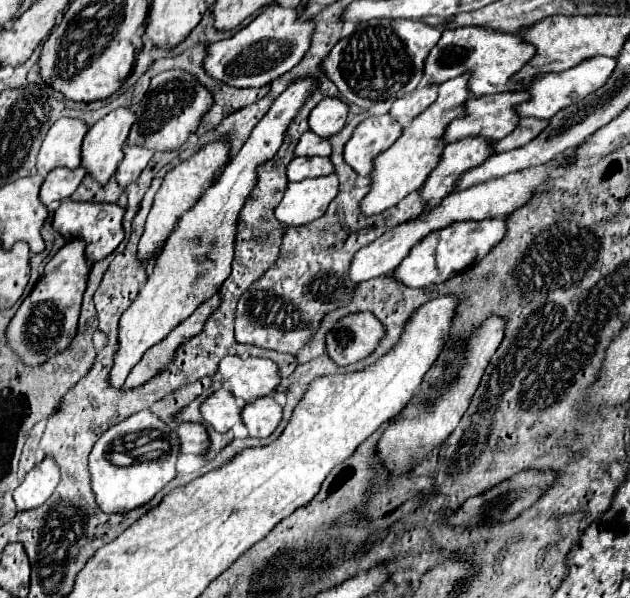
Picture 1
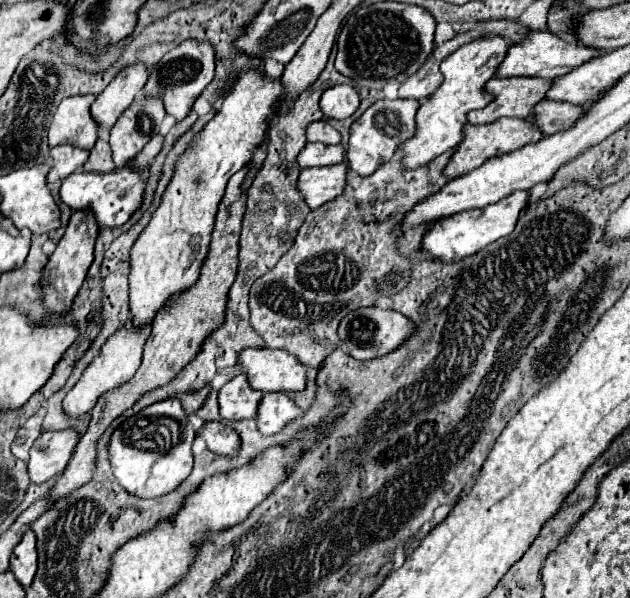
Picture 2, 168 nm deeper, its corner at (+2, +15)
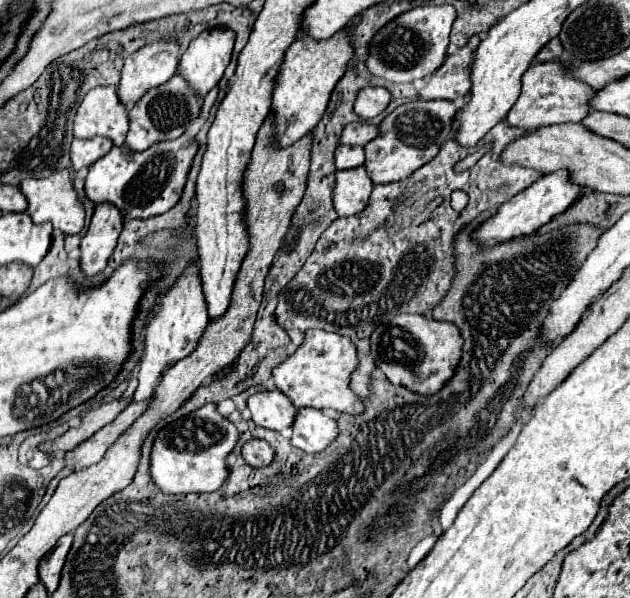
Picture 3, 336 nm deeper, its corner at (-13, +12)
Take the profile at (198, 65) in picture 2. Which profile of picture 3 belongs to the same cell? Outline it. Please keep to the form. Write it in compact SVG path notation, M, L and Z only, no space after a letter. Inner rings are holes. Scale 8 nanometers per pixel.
M227 29L205 31L193 39L179 59L177 75L185 77L189 87L203 99L223 77L233 51L235 37Z

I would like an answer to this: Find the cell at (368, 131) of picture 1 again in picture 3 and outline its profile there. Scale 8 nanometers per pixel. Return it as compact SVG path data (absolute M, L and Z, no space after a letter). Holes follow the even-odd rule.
M415 99L411 103L393 109L381 123L379 133L373 141L365 145L365 167L373 183L393 183L405 179L423 163L433 159L449 137L451 119L457 107L451 101L423 101Z

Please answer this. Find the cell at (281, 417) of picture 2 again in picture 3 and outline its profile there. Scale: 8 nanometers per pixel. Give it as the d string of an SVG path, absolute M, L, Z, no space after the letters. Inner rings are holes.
M303 407L297 411L291 425L291 443L305 453L319 453L335 439L335 419L319 409Z

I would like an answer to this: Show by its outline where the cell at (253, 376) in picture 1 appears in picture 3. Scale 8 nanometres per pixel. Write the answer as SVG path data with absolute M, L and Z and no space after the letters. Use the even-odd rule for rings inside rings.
M309 329L301 347L289 355L283 363L273 369L275 385L281 393L295 403L297 409L301 407L315 407L315 409L335 409L345 413L361 413L363 403L361 399L349 389L349 375L357 365L355 345L337 333L329 333L323 329Z

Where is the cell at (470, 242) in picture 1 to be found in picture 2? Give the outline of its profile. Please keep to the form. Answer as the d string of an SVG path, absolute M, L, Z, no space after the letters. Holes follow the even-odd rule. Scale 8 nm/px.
M514 192L512 196L506 196L504 200L498 200L492 206L480 208L480 210L458 212L444 220L436 220L432 224L432 228L426 232L426 236L422 240L422 248L444 262L454 262L454 260L472 256L478 250L482 250L484 246L492 244L494 240L508 236L514 230L518 216L526 208L526 204L528 204L528 192Z

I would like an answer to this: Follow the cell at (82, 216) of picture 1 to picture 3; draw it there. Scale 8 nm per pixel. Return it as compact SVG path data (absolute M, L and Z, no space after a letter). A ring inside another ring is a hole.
M181 135L179 139L173 141L157 143L155 147L149 147L147 151L141 153L127 151L125 147L113 147L109 155L105 155L103 159L95 161L89 167L85 179L85 195L95 205L97 203L115 205L125 221L161 215L179 201L195 151L197 151L195 139L187 135Z

